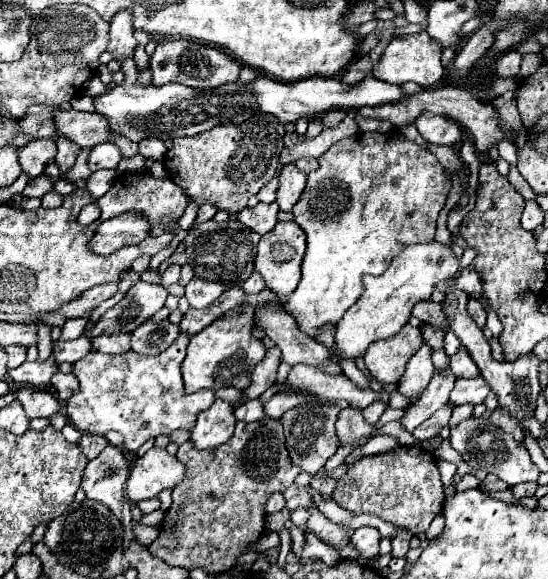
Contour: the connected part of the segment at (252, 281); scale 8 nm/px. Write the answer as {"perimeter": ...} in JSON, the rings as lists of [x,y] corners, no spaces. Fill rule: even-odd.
{"perimeter":[[[252,272],[252,276],[242,284],[242,288],[246,292],[260,292],[260,290],[266,288],[266,284],[264,284],[264,280],[262,280],[262,276],[258,272]]]}

